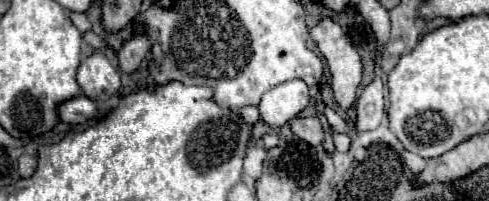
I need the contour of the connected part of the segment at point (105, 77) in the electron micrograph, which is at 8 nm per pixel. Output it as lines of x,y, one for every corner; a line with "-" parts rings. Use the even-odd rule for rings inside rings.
93,52
77,68
77,82
91,100
107,100
121,88
119,72
103,52

